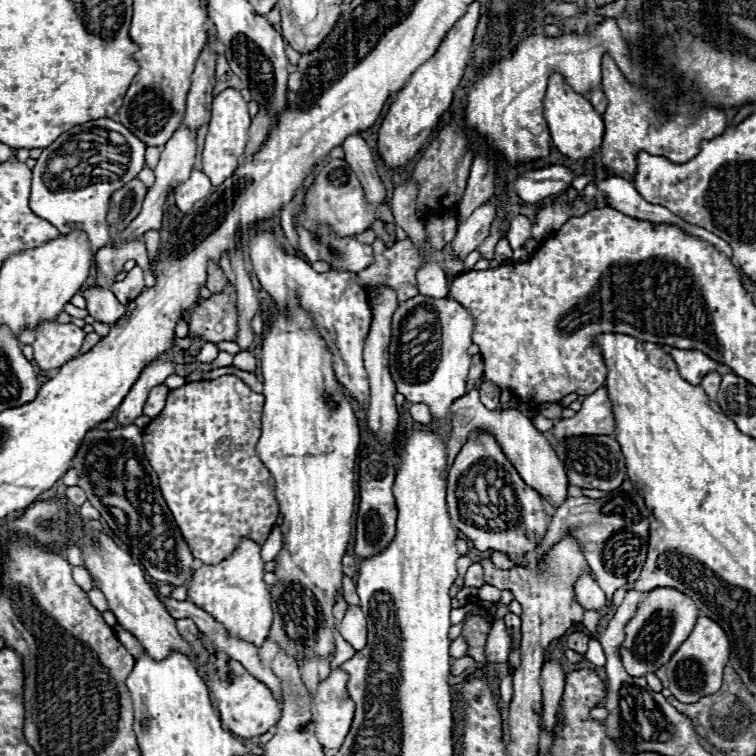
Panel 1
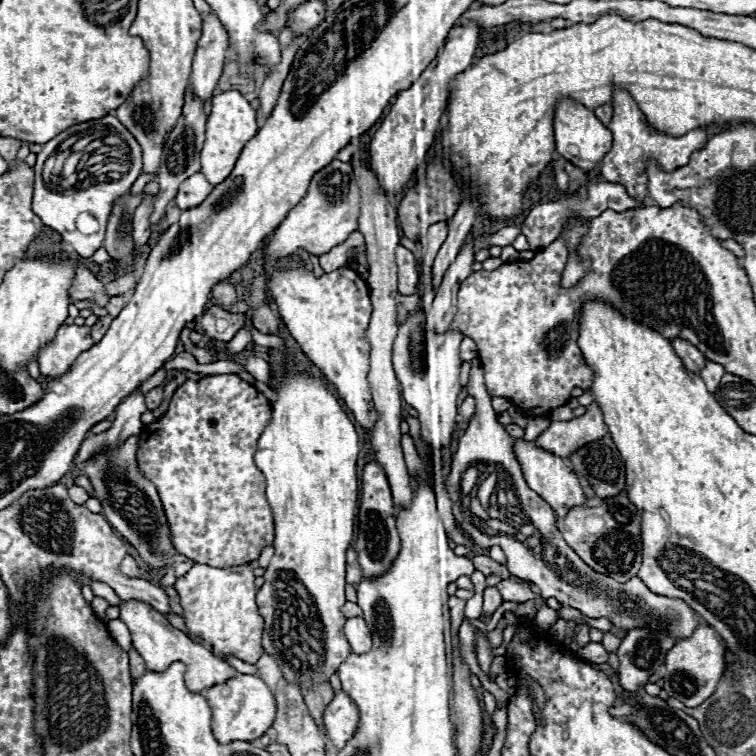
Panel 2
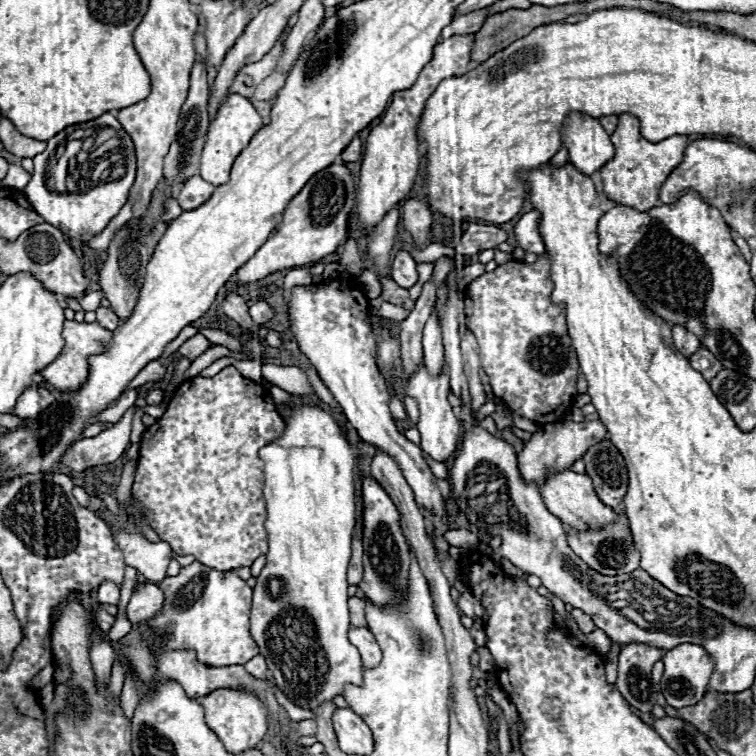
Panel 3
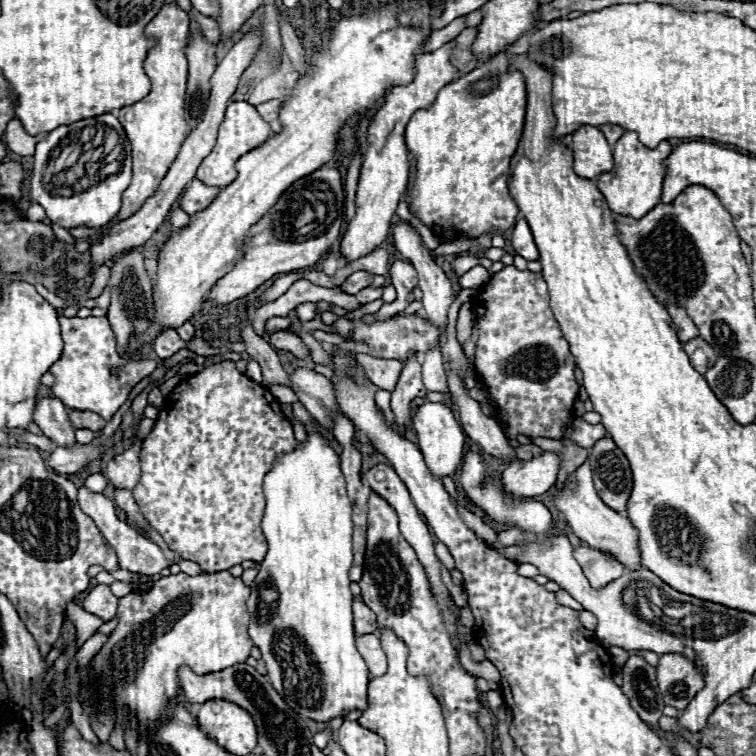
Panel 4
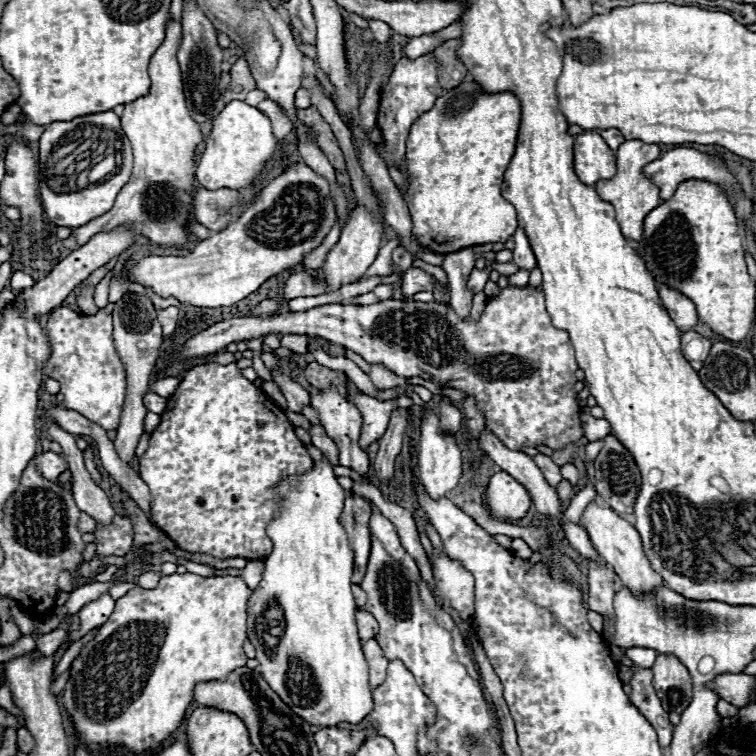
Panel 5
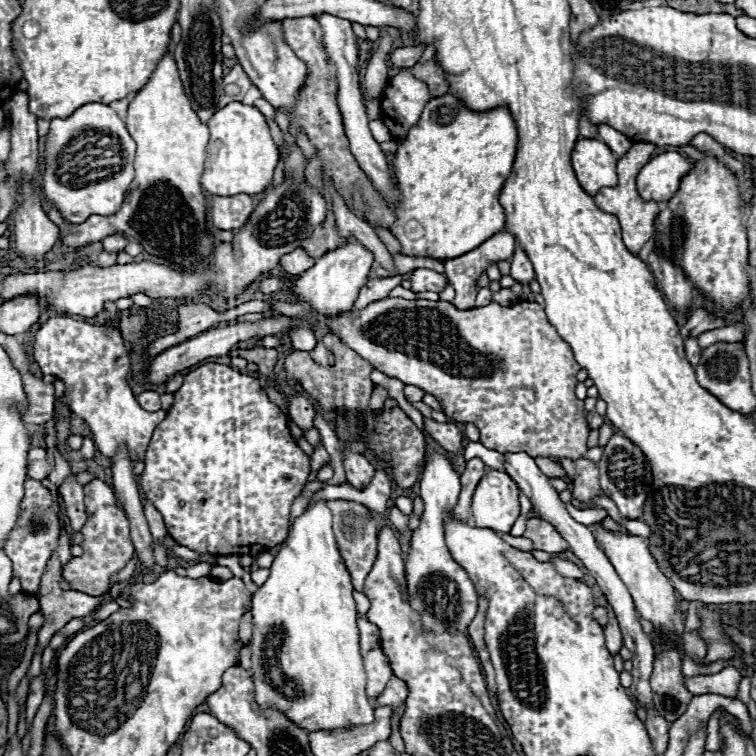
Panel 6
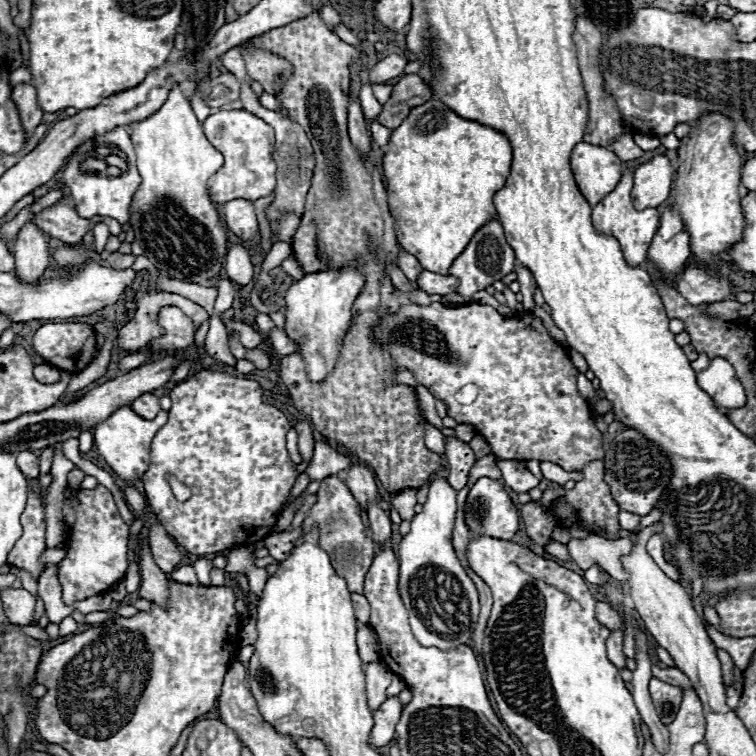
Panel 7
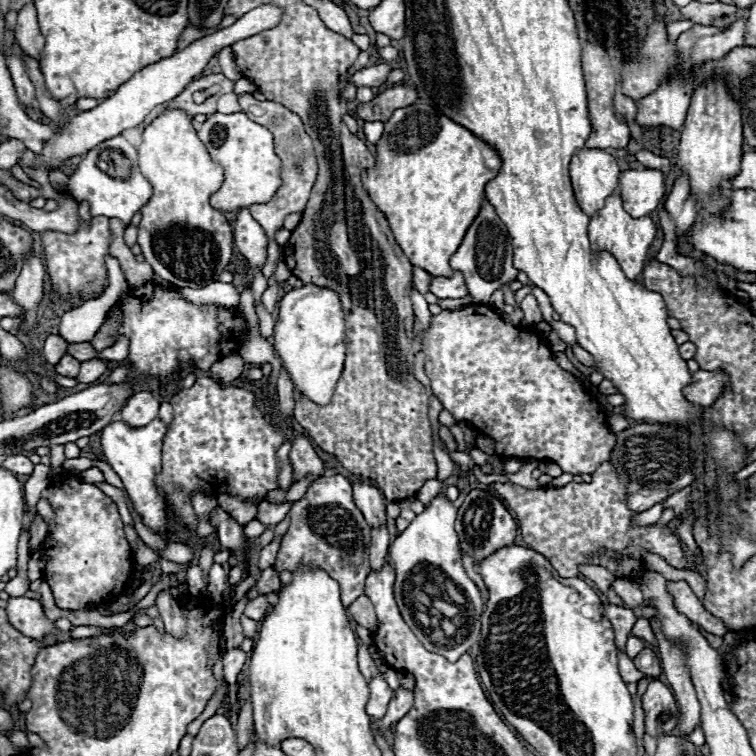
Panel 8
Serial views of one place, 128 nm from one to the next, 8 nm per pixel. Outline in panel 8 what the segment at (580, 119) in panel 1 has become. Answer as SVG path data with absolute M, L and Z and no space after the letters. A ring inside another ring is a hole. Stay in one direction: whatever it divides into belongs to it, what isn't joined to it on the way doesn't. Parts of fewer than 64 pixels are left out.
M580 148L570 162L570 178L576 202L592 216L616 190L620 176L618 160L600 148Z

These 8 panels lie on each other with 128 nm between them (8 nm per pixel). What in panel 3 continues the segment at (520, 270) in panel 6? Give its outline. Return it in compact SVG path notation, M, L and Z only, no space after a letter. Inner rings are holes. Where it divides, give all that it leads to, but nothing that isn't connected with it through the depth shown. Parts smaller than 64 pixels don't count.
M532 210L532 212L522 214L518 224L514 226L514 232L524 252L534 252L534 254L546 252L542 234L540 234L540 212Z

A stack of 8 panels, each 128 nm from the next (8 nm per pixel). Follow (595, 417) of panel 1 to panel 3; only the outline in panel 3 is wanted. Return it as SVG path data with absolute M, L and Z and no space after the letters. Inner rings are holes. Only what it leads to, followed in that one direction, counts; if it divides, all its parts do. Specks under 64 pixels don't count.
M558 420L554 424L542 426L538 432L532 434L532 438L524 444L524 450L518 454L518 466L520 466L522 478L526 482L536 482L540 486L550 472L570 468L574 460L584 456L584 450L588 450L588 446L602 442L606 434L608 432L600 420L582 420L582 422Z

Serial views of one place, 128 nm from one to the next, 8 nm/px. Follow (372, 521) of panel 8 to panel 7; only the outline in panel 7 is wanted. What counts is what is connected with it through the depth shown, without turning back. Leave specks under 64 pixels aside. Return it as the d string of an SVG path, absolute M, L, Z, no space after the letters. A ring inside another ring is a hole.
M352 464L348 468L346 486L350 488L350 492L354 494L354 498L358 500L358 504L362 508L368 508L368 502L372 502L378 496L374 472L364 464Z

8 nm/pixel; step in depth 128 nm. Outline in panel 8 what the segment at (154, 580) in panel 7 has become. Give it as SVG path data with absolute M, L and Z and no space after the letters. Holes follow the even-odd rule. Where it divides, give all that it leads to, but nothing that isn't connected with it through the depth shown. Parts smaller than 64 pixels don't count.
M160 590L156 596L156 606L160 612L160 618L164 622L164 628L172 634L182 638L186 634L186 620L184 620L184 610L182 606L172 598L168 590Z

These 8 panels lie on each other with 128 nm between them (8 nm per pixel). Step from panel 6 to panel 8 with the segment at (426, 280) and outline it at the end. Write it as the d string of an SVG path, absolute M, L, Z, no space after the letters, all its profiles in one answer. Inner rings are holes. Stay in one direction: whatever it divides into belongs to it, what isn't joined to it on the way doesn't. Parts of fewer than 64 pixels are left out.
M454 272L452 278L434 276L430 282L430 292L436 294L438 298L464 298L468 304L472 304L472 296L468 294L464 276L460 272Z

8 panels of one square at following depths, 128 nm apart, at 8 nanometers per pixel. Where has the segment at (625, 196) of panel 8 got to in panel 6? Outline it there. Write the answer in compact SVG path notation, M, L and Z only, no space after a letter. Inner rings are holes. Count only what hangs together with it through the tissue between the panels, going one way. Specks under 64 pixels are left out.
M680 152L658 154L638 172L638 178L636 178L638 192L644 200L666 202L676 194L680 180L692 168L694 168L694 162Z

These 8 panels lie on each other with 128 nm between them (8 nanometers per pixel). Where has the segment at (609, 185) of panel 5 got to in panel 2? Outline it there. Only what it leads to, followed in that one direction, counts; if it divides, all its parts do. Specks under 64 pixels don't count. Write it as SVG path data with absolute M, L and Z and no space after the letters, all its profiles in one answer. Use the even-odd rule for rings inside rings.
M614 88L612 110L614 112L612 112L612 120L610 120L608 128L612 130L614 140L612 140L612 148L606 152L606 156L600 162L600 172L602 172L604 180L622 184L626 188L626 192L638 200L648 198L648 186L646 186L648 184L648 176L646 176L648 158L658 160L658 164L664 170L674 170L674 168L684 166L690 160L690 154L694 150L700 150L710 140L710 128L696 128L682 136L670 136L666 132L658 132L656 128L652 128L646 122L646 116L638 108L638 104L622 88Z

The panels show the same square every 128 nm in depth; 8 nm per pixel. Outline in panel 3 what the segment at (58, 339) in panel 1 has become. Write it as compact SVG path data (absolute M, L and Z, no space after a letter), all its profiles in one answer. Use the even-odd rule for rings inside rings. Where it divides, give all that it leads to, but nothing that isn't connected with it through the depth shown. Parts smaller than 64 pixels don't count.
M66 320L66 322L64 322L62 336L64 336L66 344L64 344L60 356L58 356L52 364L48 364L44 370L40 370L40 374L42 374L44 380L46 380L48 384L52 384L56 390L72 392L72 390L78 390L78 388L82 386L82 382L86 380L86 376L88 376L88 356L100 354L100 352L104 350L104 346L110 342L112 332L100 328L96 322L86 324L86 322Z

